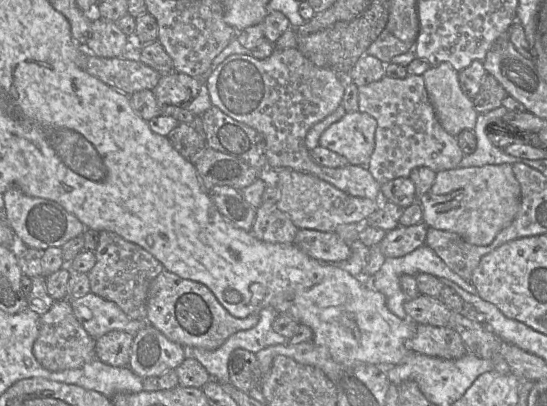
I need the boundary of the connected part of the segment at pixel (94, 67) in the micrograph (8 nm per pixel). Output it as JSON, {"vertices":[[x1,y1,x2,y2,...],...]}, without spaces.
{"vertices":[[85,52,85,71,126,95,153,90,162,76,140,60,103,58,88,52]]}

